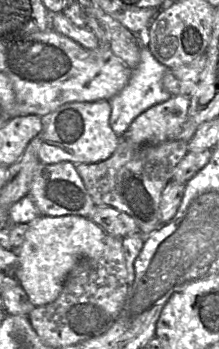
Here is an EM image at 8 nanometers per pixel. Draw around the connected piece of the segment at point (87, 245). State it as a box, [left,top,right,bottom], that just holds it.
[16,215,107,306]

